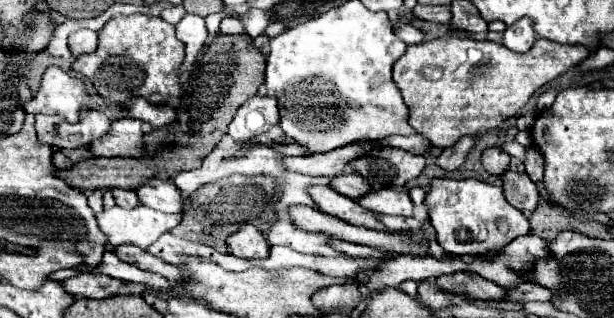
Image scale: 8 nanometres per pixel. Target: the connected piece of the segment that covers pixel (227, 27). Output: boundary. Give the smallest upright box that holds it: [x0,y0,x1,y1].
[219,16,246,34]

